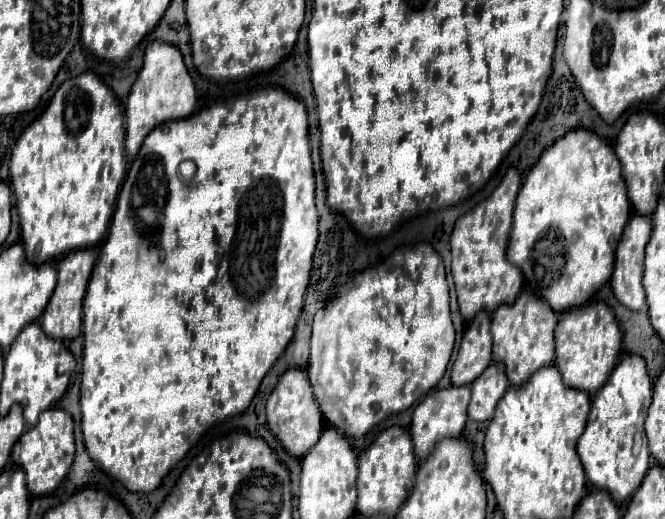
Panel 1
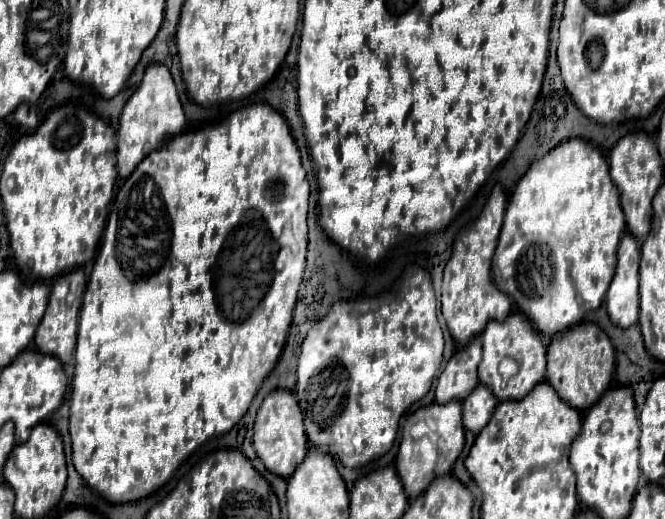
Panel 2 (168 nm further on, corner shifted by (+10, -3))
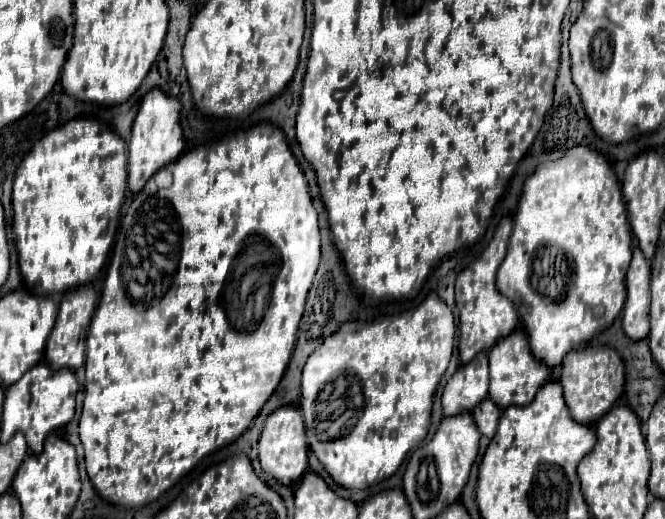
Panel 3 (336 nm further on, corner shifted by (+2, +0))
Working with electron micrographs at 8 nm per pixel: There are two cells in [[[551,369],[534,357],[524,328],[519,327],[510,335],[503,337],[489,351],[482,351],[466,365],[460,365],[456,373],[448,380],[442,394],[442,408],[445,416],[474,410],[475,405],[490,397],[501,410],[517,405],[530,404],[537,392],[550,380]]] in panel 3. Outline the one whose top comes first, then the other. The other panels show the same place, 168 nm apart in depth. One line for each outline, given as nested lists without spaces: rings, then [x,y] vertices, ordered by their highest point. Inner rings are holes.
[[[519,327],[510,335],[503,337],[488,353],[489,361],[489,397],[501,410],[517,405],[525,407],[530,404],[537,392],[550,380],[551,369],[534,357],[524,328]]]
[[[487,351],[479,354],[466,365],[460,365],[448,380],[442,397],[445,416],[474,410],[475,405],[489,398],[489,361]]]

